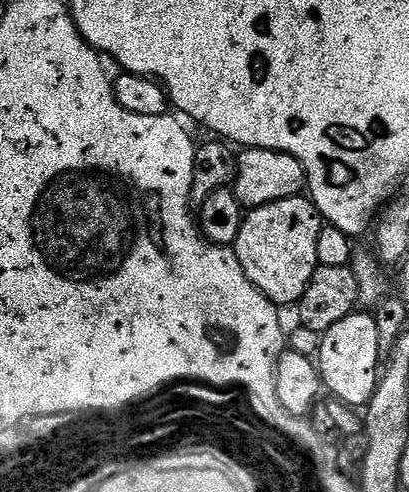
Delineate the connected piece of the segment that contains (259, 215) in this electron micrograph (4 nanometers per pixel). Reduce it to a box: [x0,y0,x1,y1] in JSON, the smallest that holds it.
[233,196,325,308]

